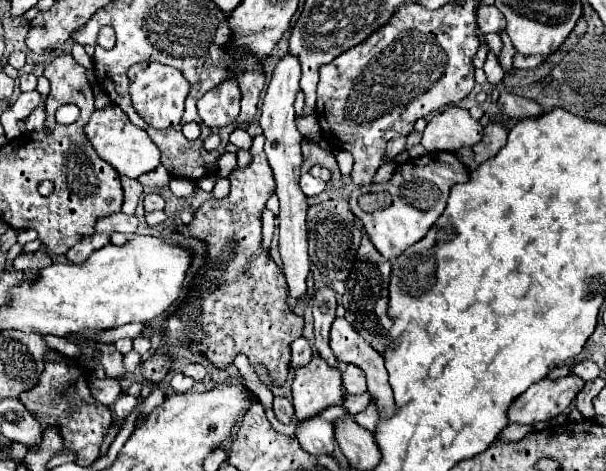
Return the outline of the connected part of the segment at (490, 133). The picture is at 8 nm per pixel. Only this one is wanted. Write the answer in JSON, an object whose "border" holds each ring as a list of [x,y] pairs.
{"border":[[[489,122],[485,126],[485,136],[479,144],[473,146],[473,158],[477,164],[483,164],[485,160],[493,158],[507,142],[507,132],[505,128],[501,128],[501,124],[495,124],[495,122]]]}

